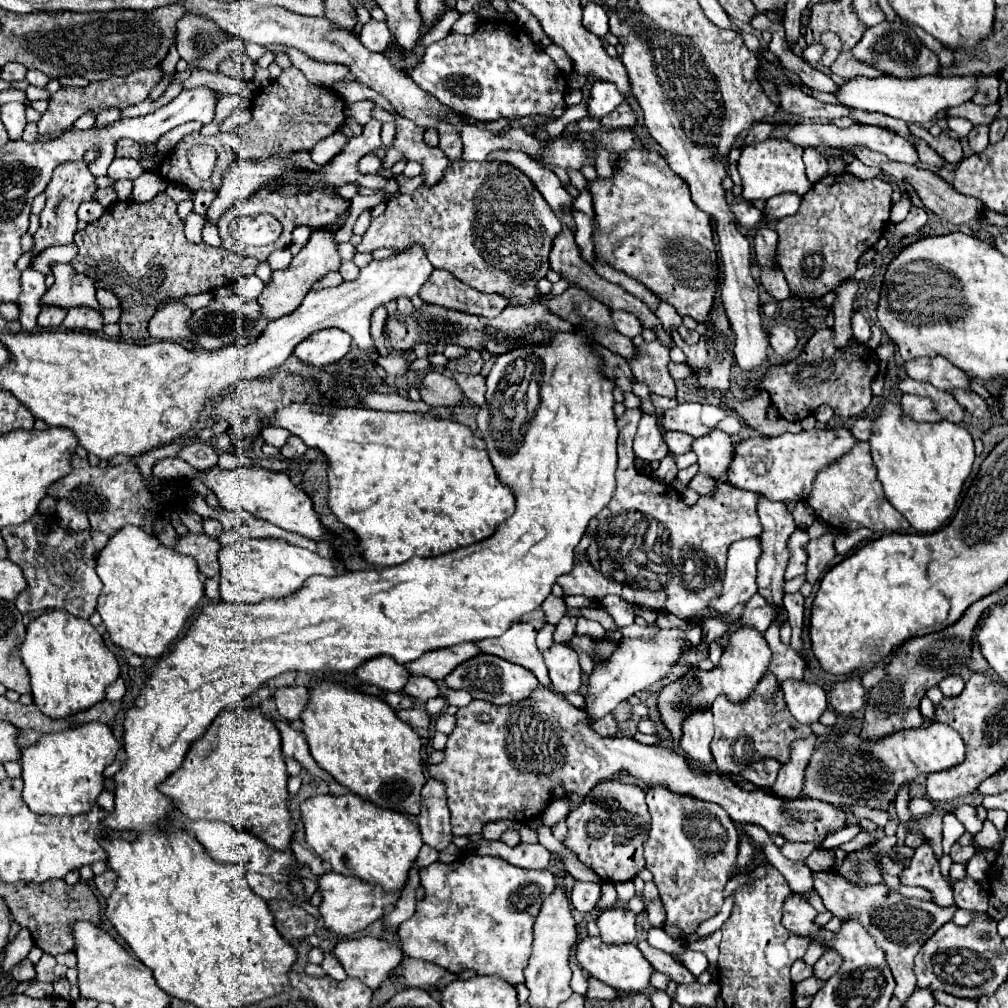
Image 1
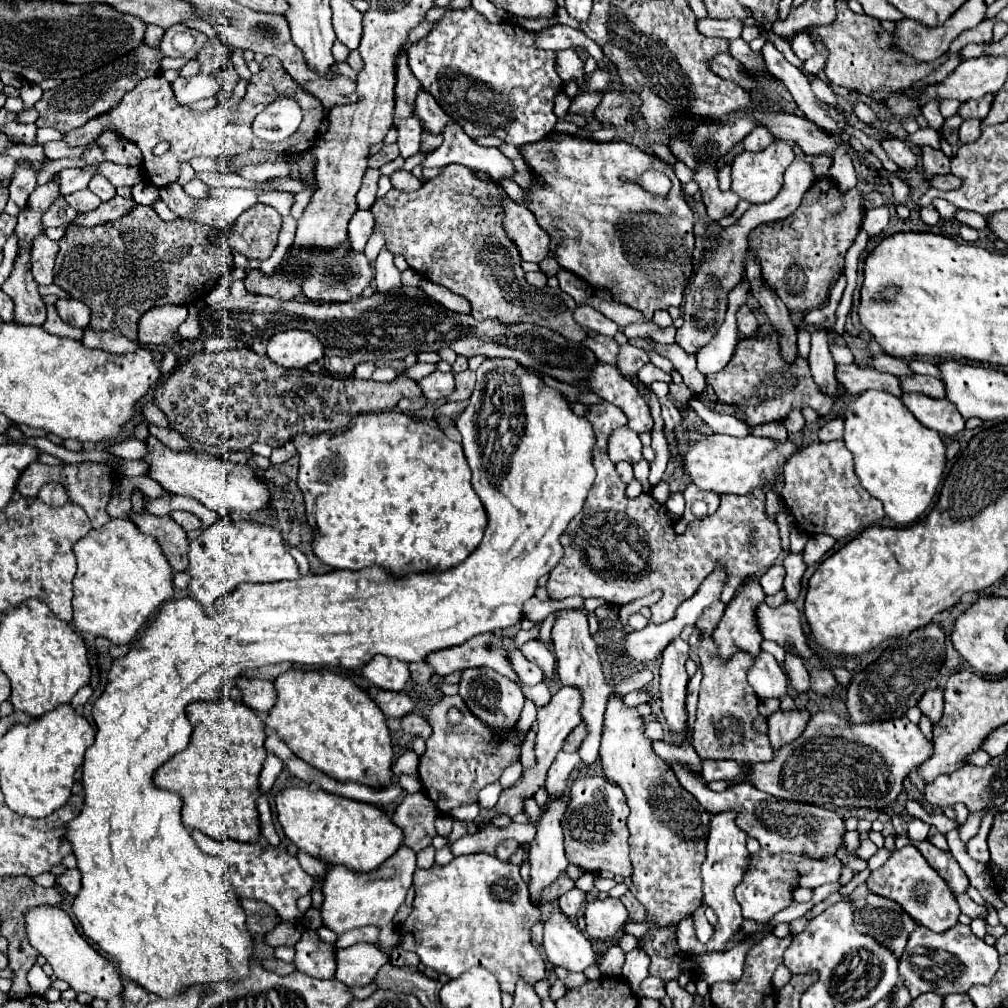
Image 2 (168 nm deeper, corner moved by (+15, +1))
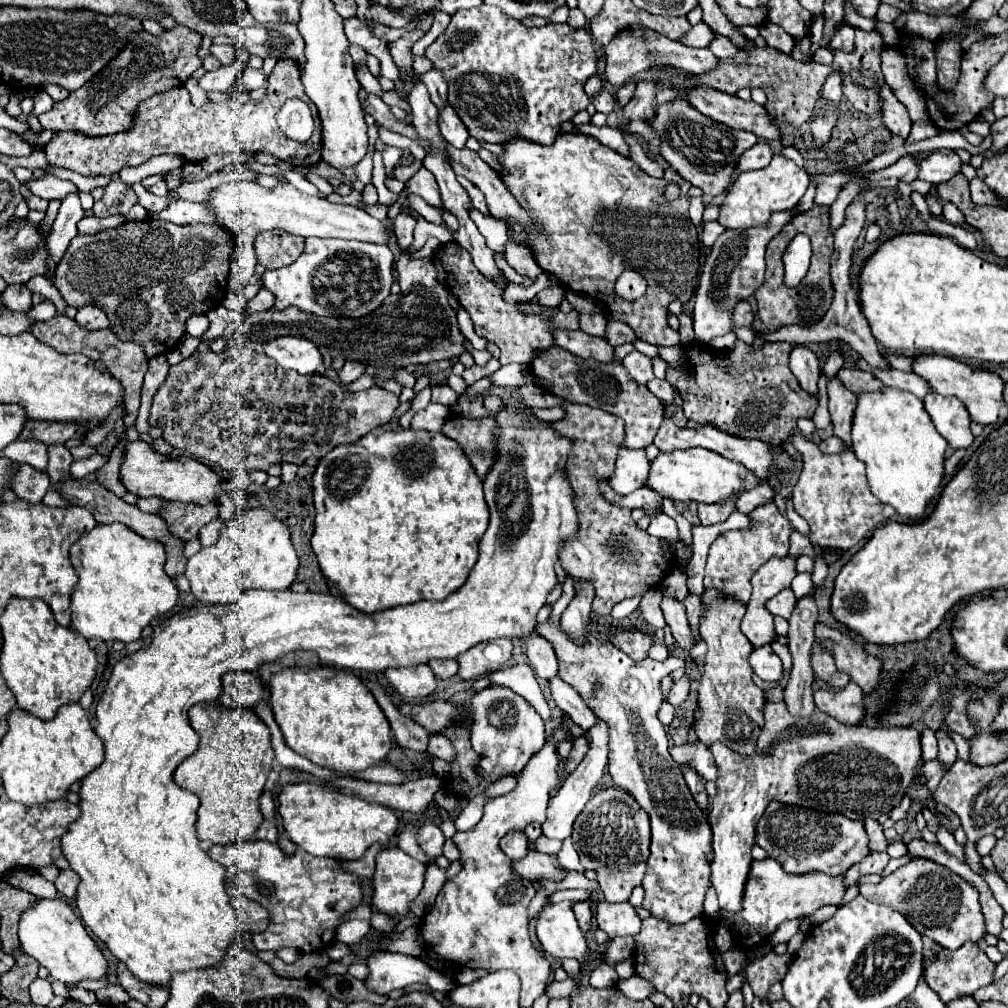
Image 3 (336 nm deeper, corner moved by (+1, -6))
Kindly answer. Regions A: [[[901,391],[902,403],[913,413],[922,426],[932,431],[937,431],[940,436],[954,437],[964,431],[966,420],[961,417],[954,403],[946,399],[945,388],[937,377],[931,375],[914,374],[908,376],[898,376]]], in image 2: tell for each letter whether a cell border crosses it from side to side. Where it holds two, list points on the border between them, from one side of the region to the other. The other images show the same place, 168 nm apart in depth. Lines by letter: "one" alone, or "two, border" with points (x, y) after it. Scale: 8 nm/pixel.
A: two, border (903, 393), (913, 391), (945, 398)

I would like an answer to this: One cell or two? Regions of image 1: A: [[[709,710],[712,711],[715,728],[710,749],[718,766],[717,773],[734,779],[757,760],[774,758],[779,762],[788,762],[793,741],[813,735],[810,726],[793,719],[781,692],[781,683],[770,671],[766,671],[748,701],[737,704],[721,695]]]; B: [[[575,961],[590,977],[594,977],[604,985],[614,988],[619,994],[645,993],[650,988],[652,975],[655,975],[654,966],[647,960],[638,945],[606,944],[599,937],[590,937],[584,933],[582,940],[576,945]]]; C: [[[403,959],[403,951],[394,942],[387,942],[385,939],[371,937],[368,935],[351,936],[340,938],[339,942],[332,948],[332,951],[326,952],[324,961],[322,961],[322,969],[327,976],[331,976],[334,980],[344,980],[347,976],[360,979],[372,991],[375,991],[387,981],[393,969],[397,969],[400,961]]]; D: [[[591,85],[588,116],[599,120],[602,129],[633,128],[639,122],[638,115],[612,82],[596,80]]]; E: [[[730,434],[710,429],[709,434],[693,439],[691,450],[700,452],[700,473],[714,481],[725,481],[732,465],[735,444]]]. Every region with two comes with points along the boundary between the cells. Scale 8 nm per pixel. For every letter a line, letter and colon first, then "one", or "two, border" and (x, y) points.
A: one
B: one
C: two, border (329, 952), (340, 964), (347, 975)
D: two, border (625, 101), (622, 101), (600, 120)
E: one

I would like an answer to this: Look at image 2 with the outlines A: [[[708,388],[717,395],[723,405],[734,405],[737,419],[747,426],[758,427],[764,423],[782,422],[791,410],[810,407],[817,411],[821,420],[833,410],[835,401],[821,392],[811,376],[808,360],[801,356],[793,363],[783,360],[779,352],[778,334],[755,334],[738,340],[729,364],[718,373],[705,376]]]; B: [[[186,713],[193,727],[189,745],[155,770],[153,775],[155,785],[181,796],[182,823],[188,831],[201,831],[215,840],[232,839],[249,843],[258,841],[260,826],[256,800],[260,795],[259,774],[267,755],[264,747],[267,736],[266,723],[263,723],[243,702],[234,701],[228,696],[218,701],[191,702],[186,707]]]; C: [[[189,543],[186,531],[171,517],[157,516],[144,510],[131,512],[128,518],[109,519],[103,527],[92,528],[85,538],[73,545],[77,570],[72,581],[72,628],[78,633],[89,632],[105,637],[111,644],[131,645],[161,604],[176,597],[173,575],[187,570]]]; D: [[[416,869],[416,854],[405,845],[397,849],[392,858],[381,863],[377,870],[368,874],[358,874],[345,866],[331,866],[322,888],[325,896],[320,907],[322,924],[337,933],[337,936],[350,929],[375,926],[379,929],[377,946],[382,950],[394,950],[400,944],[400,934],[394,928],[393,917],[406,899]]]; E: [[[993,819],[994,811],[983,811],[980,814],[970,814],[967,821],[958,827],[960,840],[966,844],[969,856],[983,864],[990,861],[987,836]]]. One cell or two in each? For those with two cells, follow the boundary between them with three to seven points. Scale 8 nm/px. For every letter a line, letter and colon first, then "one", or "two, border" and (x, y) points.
A: one
B: one
C: two, border (128, 517), (138, 530), (150, 535), (156, 541), (173, 573)
D: one
E: two, border (988, 811), (980, 819), (976, 833), (966, 844)

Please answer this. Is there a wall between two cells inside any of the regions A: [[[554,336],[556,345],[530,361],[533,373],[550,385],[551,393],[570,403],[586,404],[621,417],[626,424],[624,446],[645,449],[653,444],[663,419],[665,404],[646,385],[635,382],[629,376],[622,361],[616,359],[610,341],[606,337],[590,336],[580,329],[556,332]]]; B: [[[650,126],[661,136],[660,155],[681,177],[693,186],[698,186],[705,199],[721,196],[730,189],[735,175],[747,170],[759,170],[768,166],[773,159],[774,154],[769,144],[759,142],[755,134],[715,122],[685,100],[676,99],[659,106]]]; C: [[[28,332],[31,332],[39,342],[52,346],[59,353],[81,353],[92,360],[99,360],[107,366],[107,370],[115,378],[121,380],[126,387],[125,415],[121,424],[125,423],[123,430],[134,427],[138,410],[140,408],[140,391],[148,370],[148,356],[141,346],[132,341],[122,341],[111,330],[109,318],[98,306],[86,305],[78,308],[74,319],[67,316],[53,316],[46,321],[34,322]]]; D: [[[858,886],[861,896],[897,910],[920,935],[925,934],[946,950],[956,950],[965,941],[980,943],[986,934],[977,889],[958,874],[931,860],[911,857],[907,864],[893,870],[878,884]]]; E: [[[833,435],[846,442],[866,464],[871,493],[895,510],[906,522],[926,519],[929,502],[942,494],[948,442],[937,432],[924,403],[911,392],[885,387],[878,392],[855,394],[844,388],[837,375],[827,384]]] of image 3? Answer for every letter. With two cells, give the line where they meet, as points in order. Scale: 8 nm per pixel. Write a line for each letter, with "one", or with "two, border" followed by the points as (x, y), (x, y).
A: two, border (556, 345), (575, 355), (605, 363), (616, 359)
B: two, border (758, 141), (738, 158), (735, 168), (736, 174)
C: two, border (74, 318), (74, 321), (85, 329), (94, 330), (109, 327)
D: one
E: two, border (858, 394), (851, 424), (850, 448)

